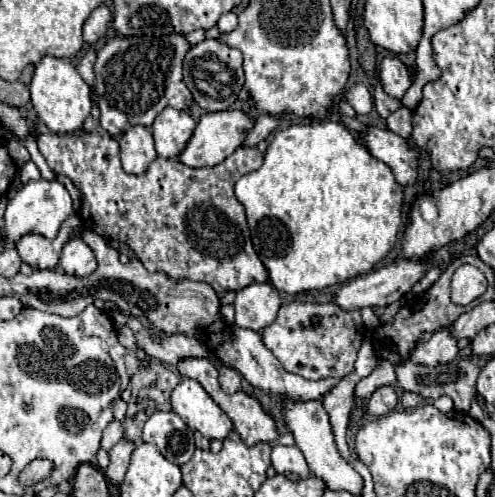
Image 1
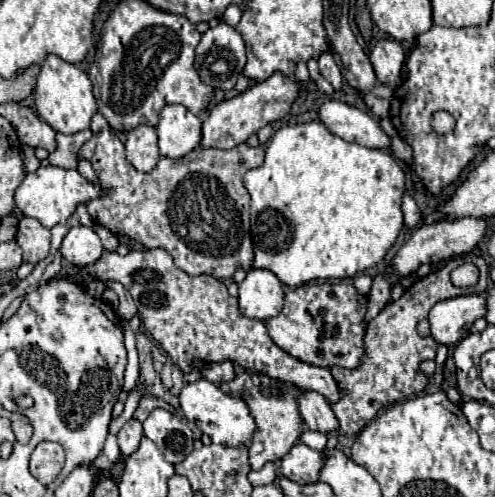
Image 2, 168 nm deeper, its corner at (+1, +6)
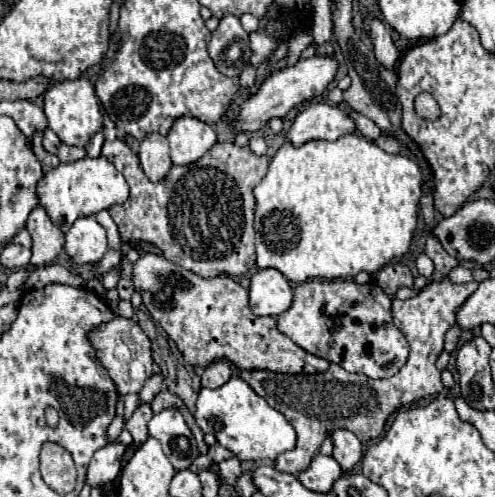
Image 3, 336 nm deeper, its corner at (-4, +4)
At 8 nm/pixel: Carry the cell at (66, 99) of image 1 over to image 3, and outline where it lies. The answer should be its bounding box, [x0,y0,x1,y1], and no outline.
[45,78,103,148]

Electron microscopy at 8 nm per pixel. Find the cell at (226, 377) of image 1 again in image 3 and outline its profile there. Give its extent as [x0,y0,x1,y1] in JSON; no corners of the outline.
[201,362,231,388]

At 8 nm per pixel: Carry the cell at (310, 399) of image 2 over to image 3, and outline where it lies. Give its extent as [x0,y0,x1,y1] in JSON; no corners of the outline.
[331,430,363,472]

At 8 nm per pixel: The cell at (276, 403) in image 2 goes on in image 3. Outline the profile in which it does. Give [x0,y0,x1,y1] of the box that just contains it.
[241,280,479,474]

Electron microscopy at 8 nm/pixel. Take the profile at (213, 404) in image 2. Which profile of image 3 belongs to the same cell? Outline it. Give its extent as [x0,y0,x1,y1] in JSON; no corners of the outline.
[195,376,297,462]

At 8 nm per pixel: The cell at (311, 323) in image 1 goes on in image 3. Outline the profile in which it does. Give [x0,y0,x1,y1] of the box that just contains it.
[277,280,409,378]

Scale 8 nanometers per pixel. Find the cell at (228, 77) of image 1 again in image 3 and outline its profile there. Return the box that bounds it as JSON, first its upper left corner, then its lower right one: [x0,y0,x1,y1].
[209,14,249,76]

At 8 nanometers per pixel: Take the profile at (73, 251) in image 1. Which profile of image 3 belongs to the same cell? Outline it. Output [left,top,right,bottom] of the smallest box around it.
[65,216,107,264]

